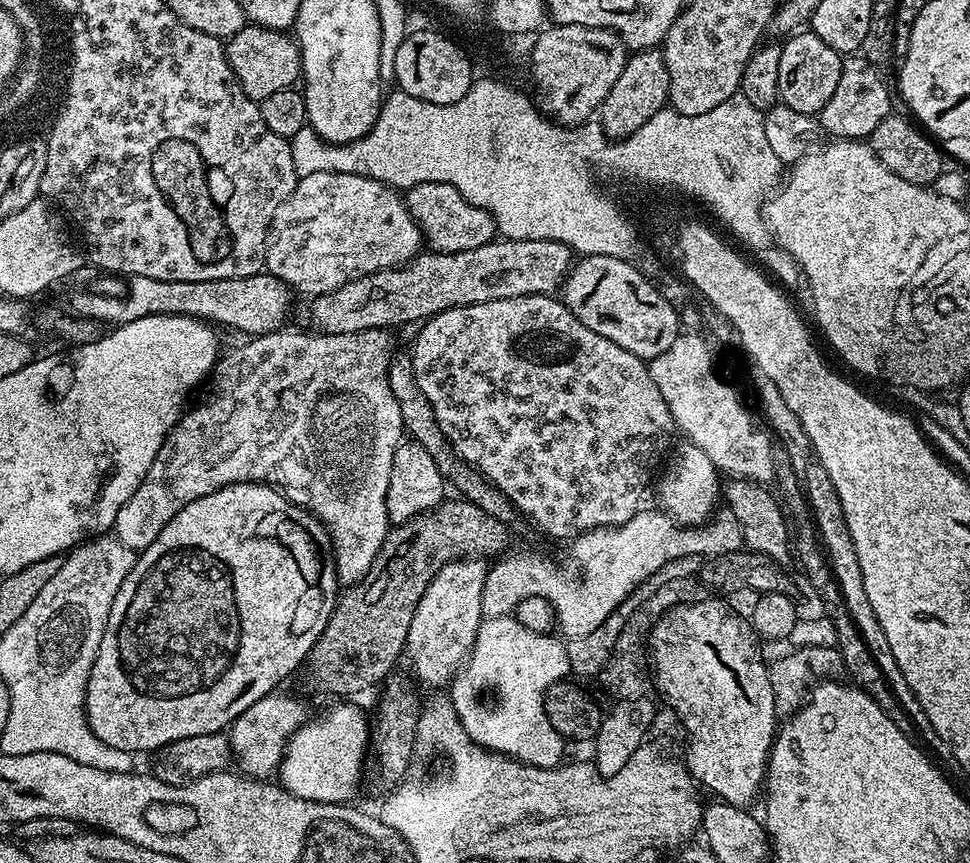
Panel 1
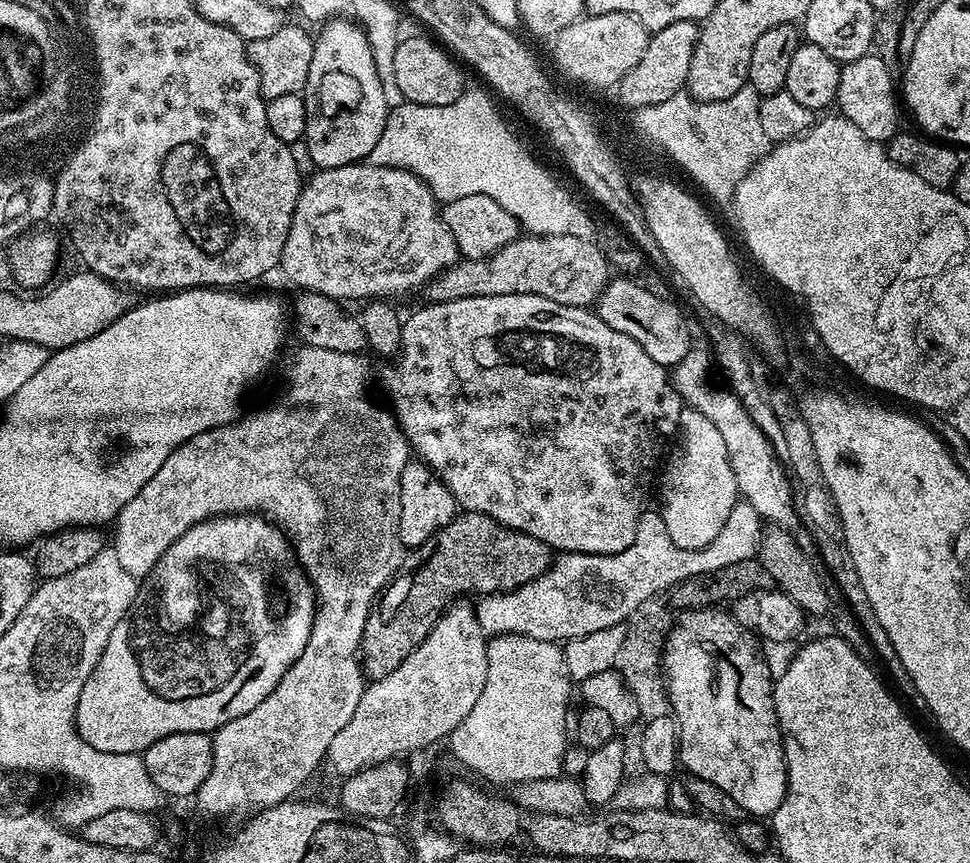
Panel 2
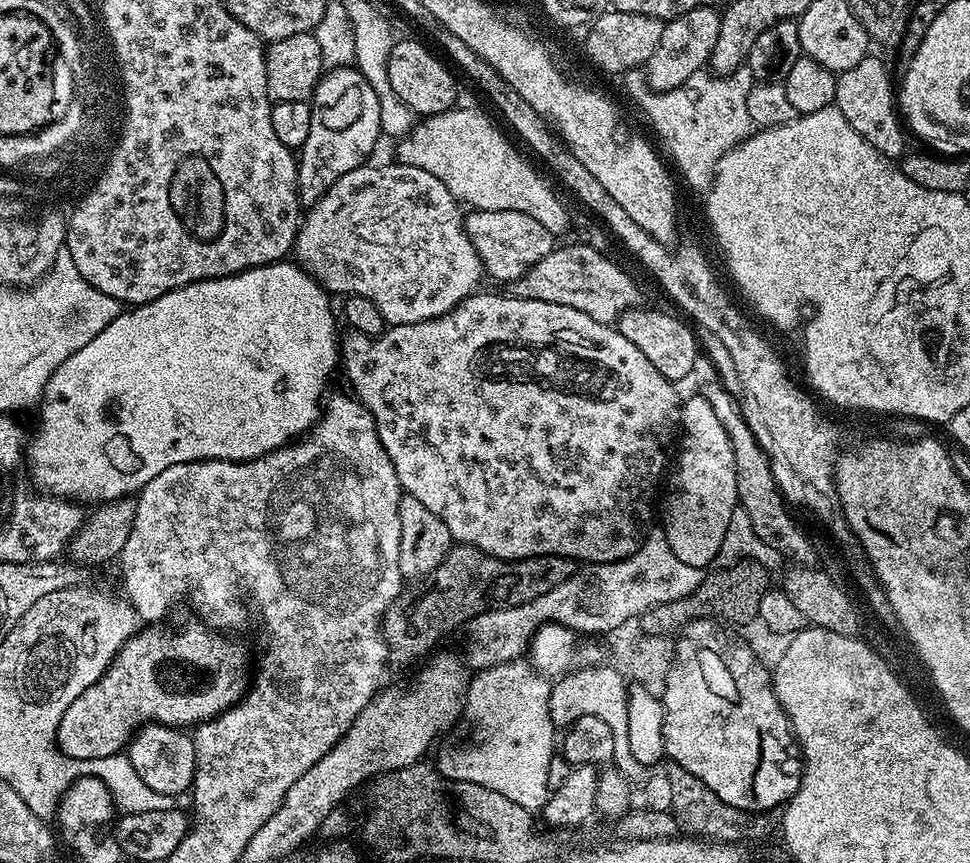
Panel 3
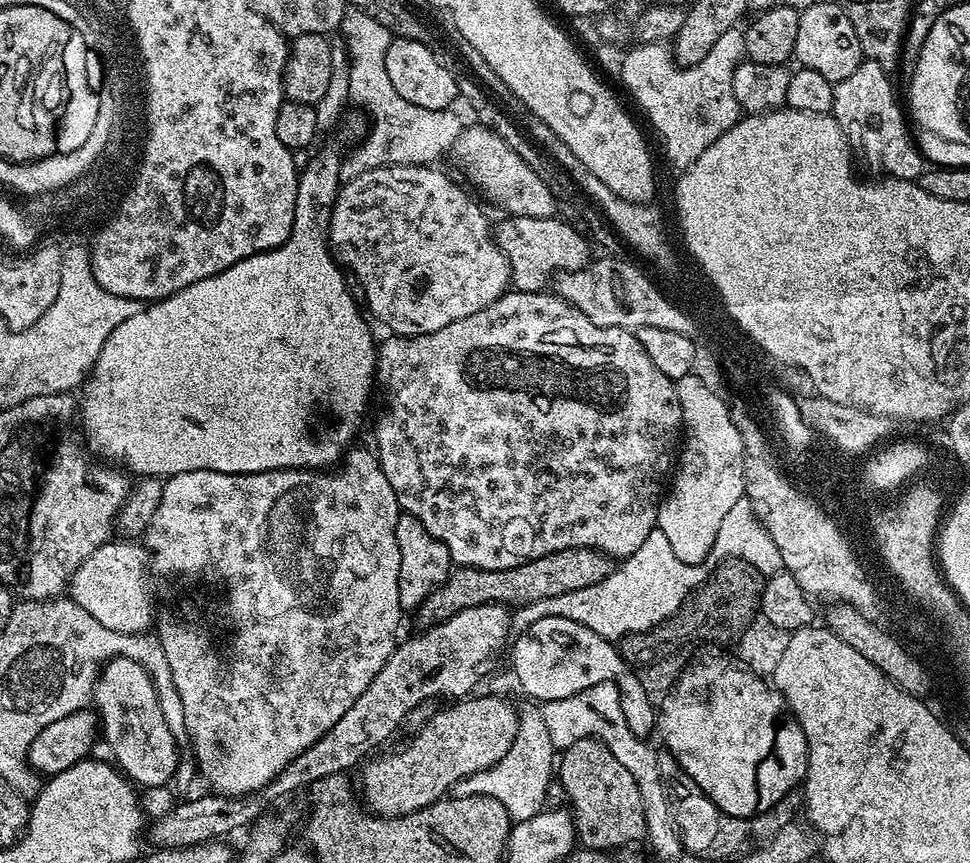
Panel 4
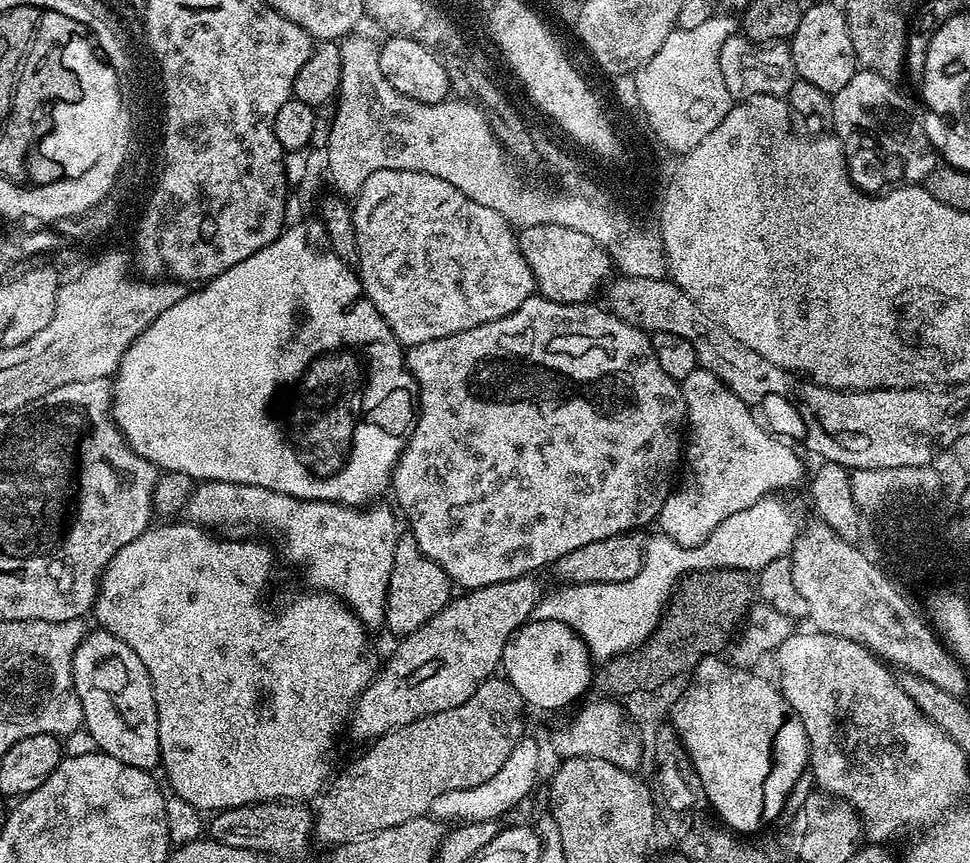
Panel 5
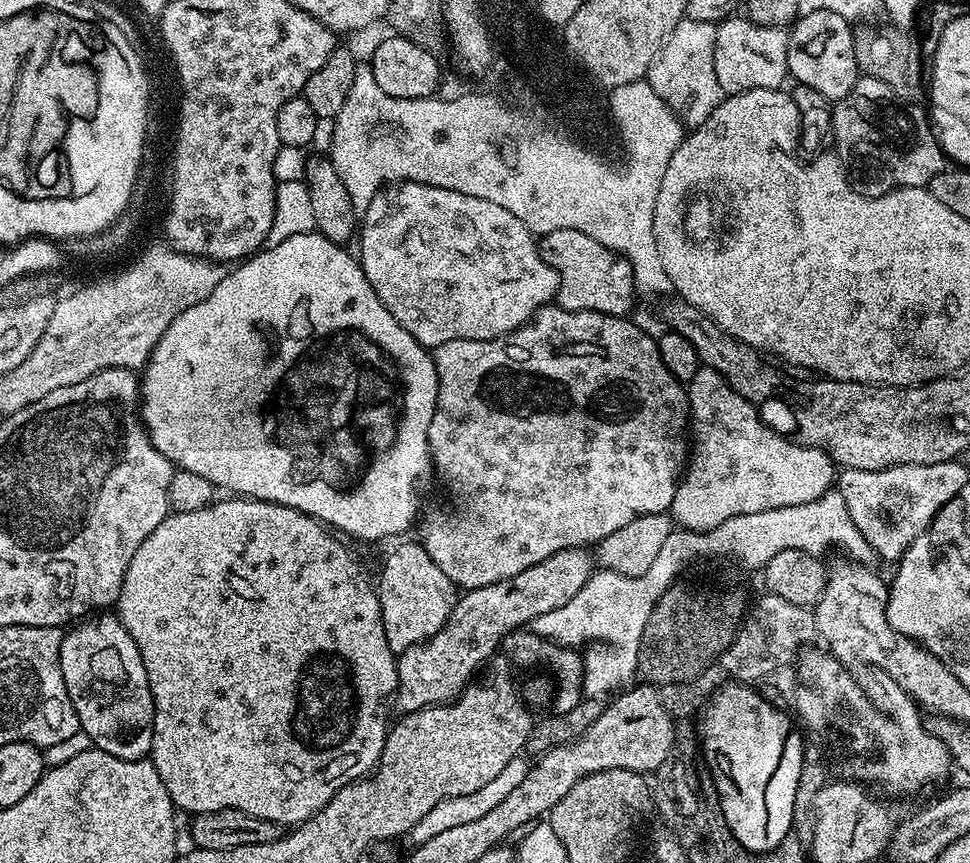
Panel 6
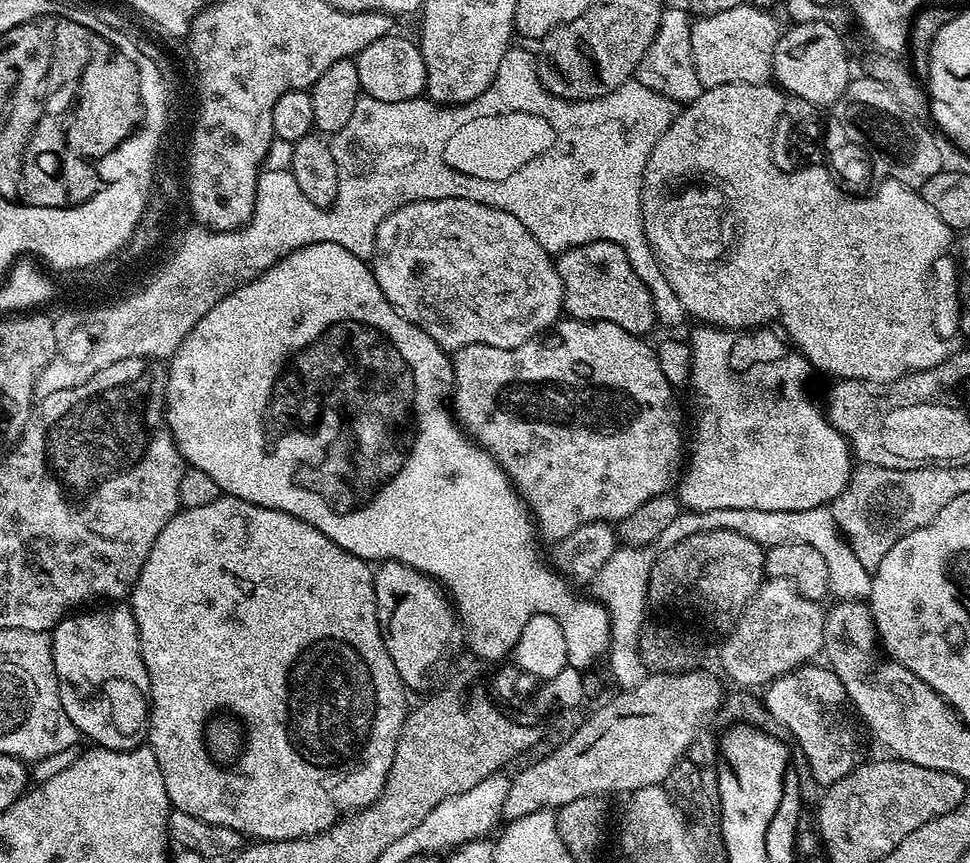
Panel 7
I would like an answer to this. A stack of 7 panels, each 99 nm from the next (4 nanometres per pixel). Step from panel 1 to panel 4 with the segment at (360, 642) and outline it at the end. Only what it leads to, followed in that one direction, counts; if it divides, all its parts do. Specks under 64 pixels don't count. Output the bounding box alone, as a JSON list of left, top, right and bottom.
[414,548,613,629]

